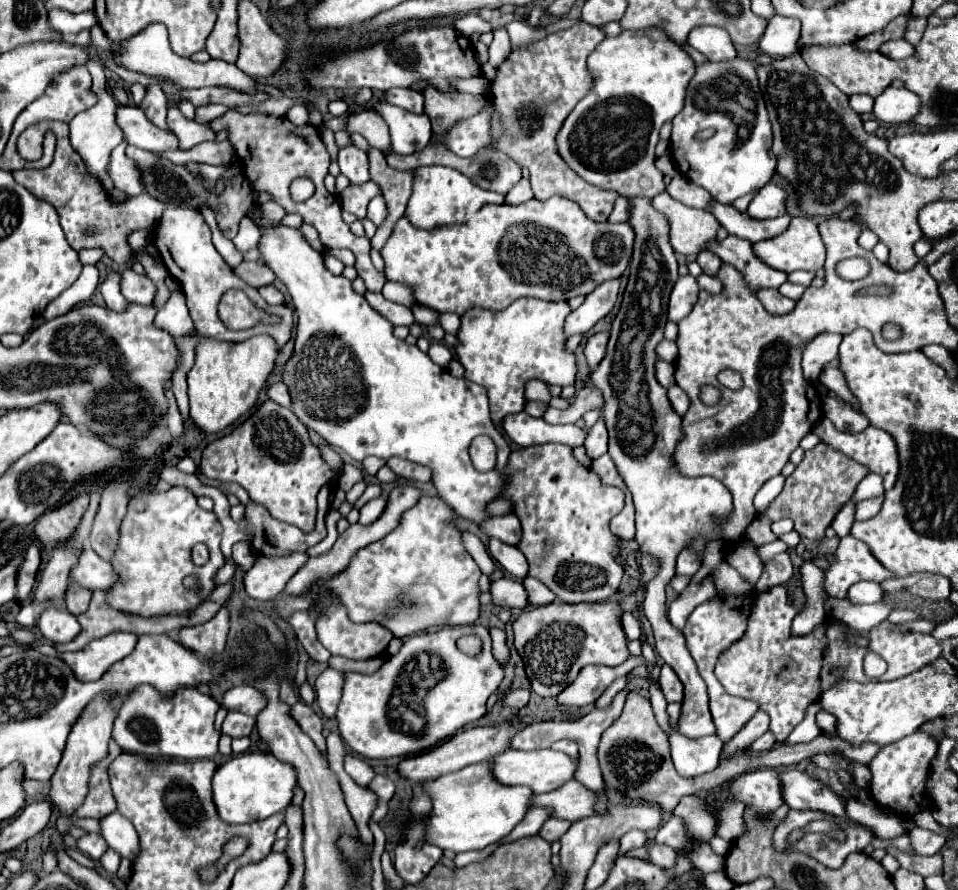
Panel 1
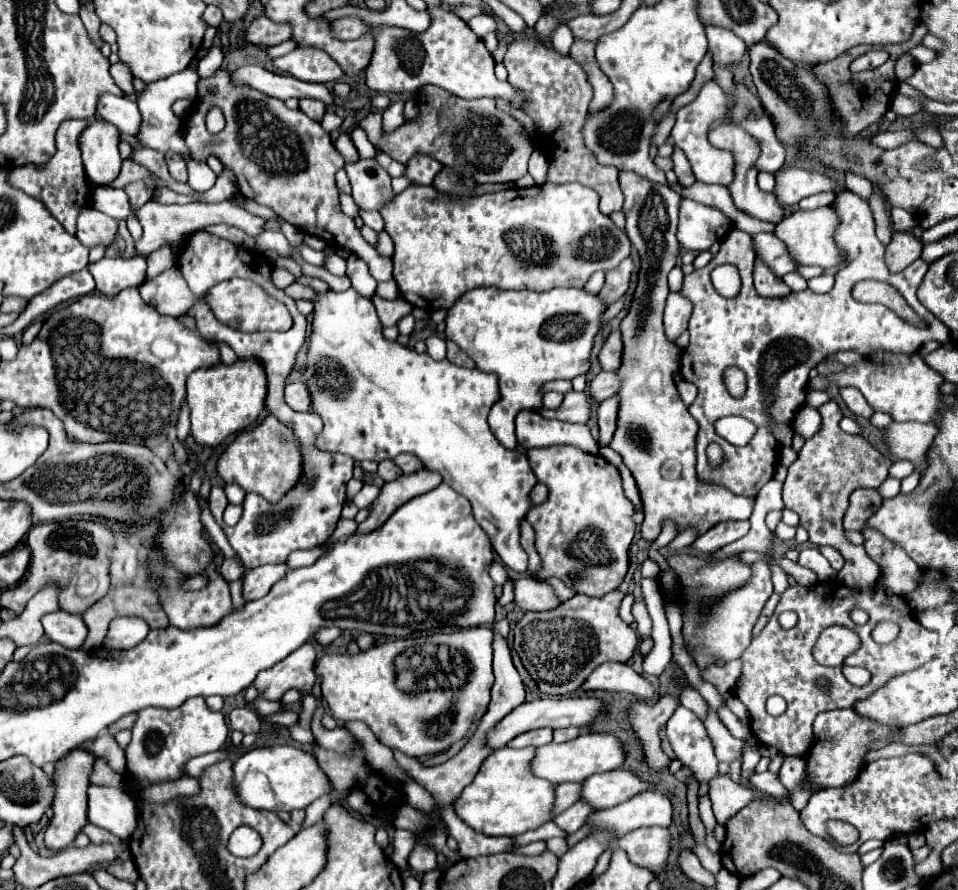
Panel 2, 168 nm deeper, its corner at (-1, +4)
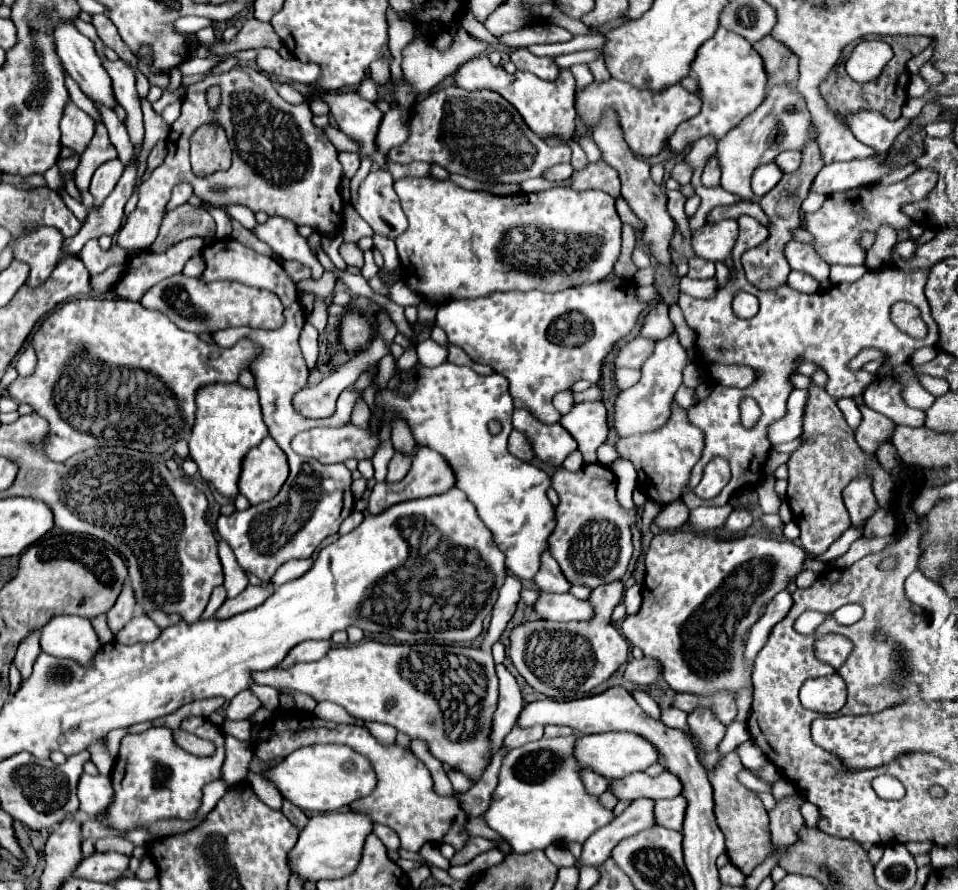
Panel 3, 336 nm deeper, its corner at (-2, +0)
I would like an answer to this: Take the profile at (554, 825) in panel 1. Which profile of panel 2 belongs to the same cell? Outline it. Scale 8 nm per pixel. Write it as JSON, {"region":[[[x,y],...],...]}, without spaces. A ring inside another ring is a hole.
{"region":[[[579,800],[577,804],[573,804],[571,808],[567,808],[563,814],[559,814],[555,818],[555,824],[559,828],[563,828],[567,834],[573,834],[577,832],[585,822],[587,822],[587,816],[593,812],[593,808],[585,802],[585,800]]]}

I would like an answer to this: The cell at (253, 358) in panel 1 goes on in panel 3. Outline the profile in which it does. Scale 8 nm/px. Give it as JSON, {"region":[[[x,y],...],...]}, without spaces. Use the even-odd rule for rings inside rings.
{"region":[[[238,382],[230,384],[206,384],[196,392],[196,422],[190,436],[190,458],[198,464],[198,470],[204,480],[212,482],[222,496],[238,494],[238,476],[240,462],[250,448],[260,444],[268,434],[268,428],[262,420],[258,392],[254,388],[244,388]]]}

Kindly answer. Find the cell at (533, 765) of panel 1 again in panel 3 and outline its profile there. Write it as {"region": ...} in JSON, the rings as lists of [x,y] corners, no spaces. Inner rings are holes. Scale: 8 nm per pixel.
{"region":[[[610,732],[610,734],[590,734],[580,736],[574,742],[574,758],[580,766],[580,770],[592,770],[604,778],[624,778],[630,772],[646,770],[650,764],[658,760],[658,754],[654,746],[644,740],[642,736],[630,734],[630,732]]]}

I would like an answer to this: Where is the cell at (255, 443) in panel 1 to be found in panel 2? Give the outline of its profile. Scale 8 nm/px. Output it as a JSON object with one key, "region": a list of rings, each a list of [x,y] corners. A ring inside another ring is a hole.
{"region":[[[267,416],[255,430],[237,434],[217,462],[217,470],[227,484],[239,484],[245,492],[255,492],[267,502],[277,502],[283,492],[291,490],[301,476],[301,456],[293,432],[275,416]]]}

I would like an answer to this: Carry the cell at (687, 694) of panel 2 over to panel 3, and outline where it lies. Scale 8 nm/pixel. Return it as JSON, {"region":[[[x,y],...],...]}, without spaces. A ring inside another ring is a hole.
{"region":[[[696,708],[688,716],[688,724],[690,724],[692,732],[696,732],[700,744],[704,744],[704,748],[708,748],[708,752],[716,750],[726,734],[726,726],[708,708]]]}

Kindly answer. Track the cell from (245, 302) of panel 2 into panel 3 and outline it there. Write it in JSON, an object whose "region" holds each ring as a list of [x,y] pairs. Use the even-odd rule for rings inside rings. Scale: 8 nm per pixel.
{"region":[[[184,274],[170,276],[168,280],[162,280],[156,284],[156,288],[150,288],[140,304],[150,310],[158,310],[166,314],[176,326],[180,326],[186,332],[194,334],[212,334],[220,328],[230,326],[250,326],[250,328],[262,328],[262,330],[276,330],[284,326],[284,306],[280,304],[280,298],[268,290],[252,288],[240,282],[212,282],[204,284],[198,278],[188,278]]]}

